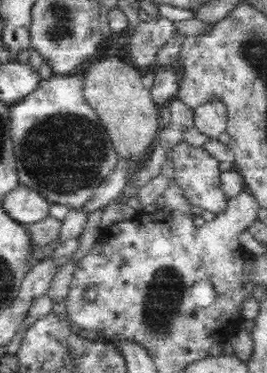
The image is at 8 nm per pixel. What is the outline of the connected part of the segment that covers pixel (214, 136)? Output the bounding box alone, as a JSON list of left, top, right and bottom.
[193,103,225,143]

